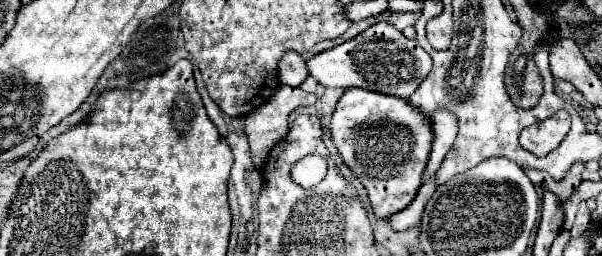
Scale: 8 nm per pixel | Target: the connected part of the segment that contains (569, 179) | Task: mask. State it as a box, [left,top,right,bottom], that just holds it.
[547,163,585,201]

